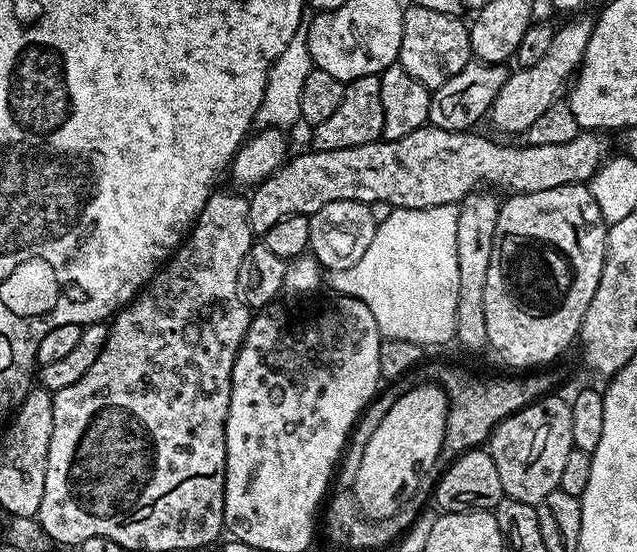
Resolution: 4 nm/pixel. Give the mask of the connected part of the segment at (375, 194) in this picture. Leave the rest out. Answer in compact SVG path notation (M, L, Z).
M430 125L419 127L413 133L405 133L400 139L389 139L369 145L357 145L353 149L333 149L316 151L307 149L304 155L292 154L287 162L279 167L258 187L250 192L249 225L252 236L262 237L273 225L290 215L313 216L317 209L333 201L357 201L369 204L373 201L389 201L394 208L429 209L437 205L459 204L465 196L479 188L494 189L499 193L520 195L539 193L541 189L553 189L557 185L570 183L586 184L608 158L606 134L580 130L573 141L565 145L533 145L528 147L506 147L494 143L483 135L475 135L474 130L450 131L437 129Z

